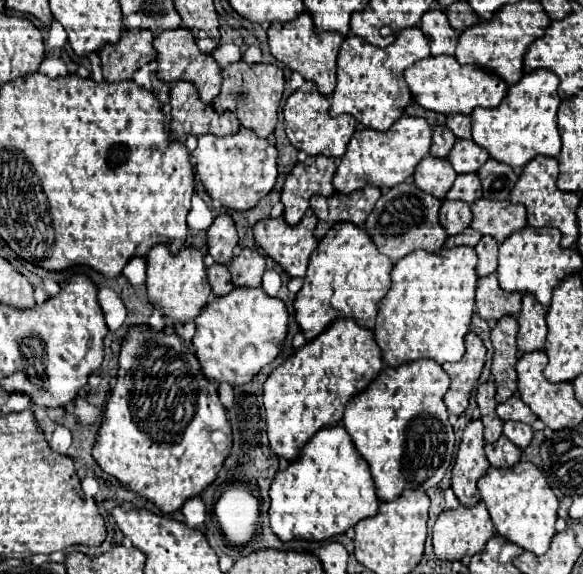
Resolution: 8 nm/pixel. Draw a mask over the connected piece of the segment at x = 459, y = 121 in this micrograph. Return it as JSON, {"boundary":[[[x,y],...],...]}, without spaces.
{"boundary":[[[448,115],[446,125],[458,139],[470,139],[470,117],[468,115]]]}

